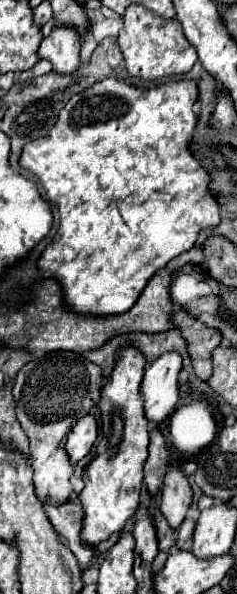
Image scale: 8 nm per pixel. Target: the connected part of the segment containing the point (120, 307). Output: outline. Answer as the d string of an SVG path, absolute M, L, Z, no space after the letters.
M107 78L99 84L93 84L85 92L71 96L71 100L65 104L63 112L59 114L59 120L55 122L55 126L51 128L51 134L47 138L25 144L21 158L19 158L19 166L23 170L33 172L39 178L39 182L43 184L43 188L47 192L47 198L53 200L53 204L59 210L57 236L53 238L53 244L49 244L41 252L41 256L37 260L37 268L43 272L53 272L55 280L59 282L59 286L63 290L63 304L67 310L71 310L75 314L87 314L87 316L117 316L117 314L127 312L135 304L135 300L143 292L145 284L151 280L151 276L157 270L165 268L171 258L191 250L195 240L197 240L197 234L203 228L219 224L217 202L209 190L209 174L201 166L201 162L197 162L189 152L191 132L197 124L195 110L193 110L195 100L197 100L197 84L193 80L167 82L167 84L161 84L161 86L151 88L151 90L139 90L139 88L133 88L121 80Z

